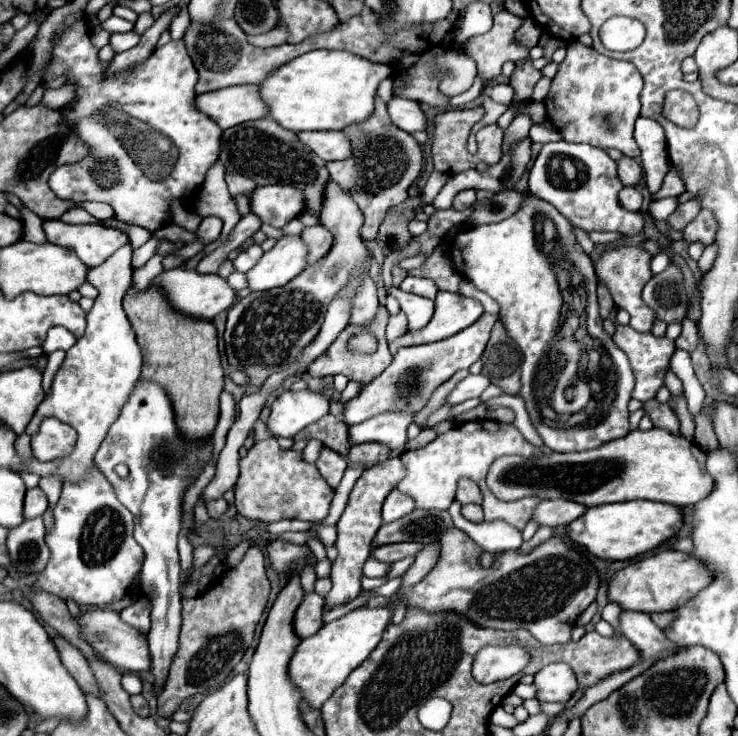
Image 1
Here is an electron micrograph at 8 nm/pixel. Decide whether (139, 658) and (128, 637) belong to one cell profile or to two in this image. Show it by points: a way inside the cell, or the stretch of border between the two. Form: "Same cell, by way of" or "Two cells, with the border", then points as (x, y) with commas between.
Same cell, by way of (134, 650)

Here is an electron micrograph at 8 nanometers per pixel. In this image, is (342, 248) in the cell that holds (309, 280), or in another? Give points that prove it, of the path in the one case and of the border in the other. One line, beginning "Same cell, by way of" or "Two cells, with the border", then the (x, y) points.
Same cell, by way of (319, 273)

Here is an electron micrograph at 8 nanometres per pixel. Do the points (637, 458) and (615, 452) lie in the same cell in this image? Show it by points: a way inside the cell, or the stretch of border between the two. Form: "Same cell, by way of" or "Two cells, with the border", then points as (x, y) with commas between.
Same cell, by way of (626, 450)

